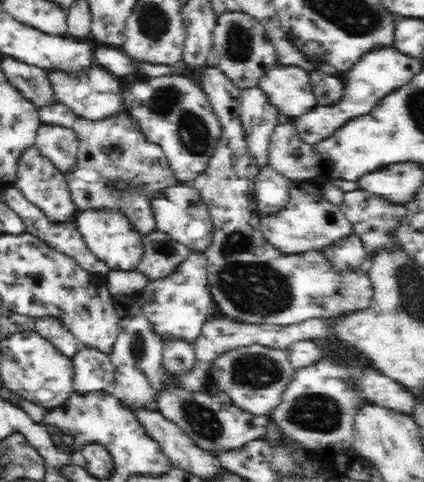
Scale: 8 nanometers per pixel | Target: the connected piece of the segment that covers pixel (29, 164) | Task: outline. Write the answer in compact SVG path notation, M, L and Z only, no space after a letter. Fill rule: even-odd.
M36 147L28 148L28 151L24 152L18 170L16 187L22 191L29 202L42 208L52 220L71 220L74 219L77 213L78 208L73 202L66 176L62 175L54 167L54 164L46 156L43 156Z

